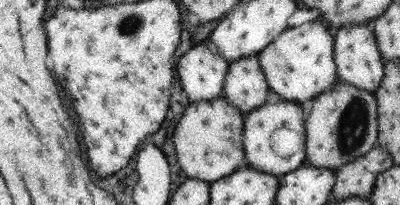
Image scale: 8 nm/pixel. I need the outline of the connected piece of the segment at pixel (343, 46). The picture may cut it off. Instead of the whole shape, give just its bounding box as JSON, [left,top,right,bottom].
[333,23,383,93]

